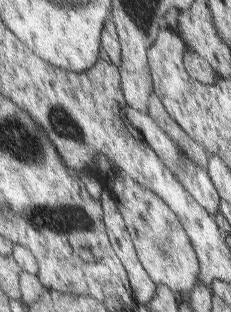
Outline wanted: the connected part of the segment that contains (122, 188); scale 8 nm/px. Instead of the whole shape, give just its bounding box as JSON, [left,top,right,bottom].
[113,170,200,296]

